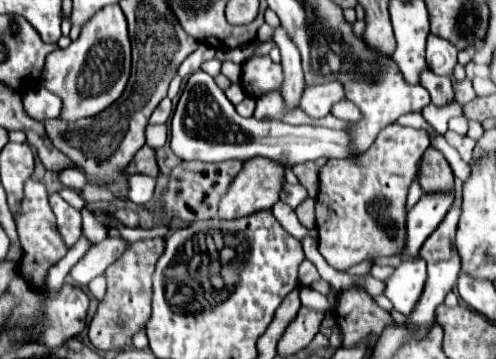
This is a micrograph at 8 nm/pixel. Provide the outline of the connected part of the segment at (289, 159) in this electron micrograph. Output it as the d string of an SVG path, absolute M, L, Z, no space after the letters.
M202 70L194 72L178 100L172 118L172 150L182 160L200 162L224 162L240 160L246 162L256 156L270 158L286 168L294 164L318 160L318 158L354 158L346 150L346 132L330 130L322 126L292 126L278 120L256 120L242 118L234 104L226 98L224 90L218 88L214 78Z

